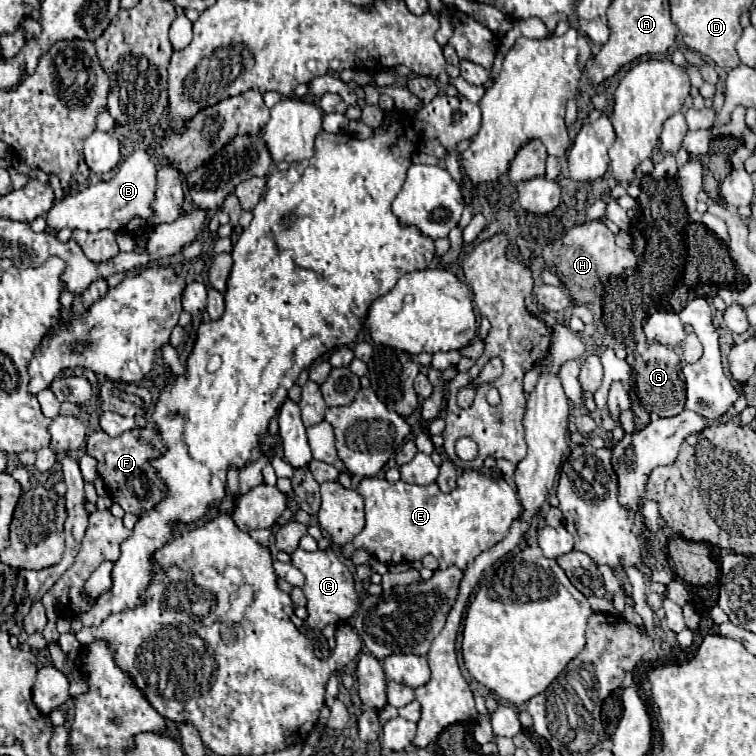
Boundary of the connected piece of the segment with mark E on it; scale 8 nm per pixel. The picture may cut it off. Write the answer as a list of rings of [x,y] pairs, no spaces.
[[[466,470],[458,478],[458,486],[450,494],[440,492],[436,484],[418,486],[418,484],[408,484],[404,480],[390,484],[384,478],[364,478],[356,490],[364,498],[366,524],[348,544],[340,548],[340,554],[344,558],[352,558],[356,550],[368,550],[382,564],[416,562],[416,560],[422,560],[426,554],[432,554],[440,562],[440,568],[454,564],[460,570],[466,570],[468,564],[472,564],[480,552],[490,550],[496,542],[500,542],[508,534],[512,522],[522,512],[516,490],[510,484],[506,484],[502,478],[494,480],[492,476],[480,470]]]

